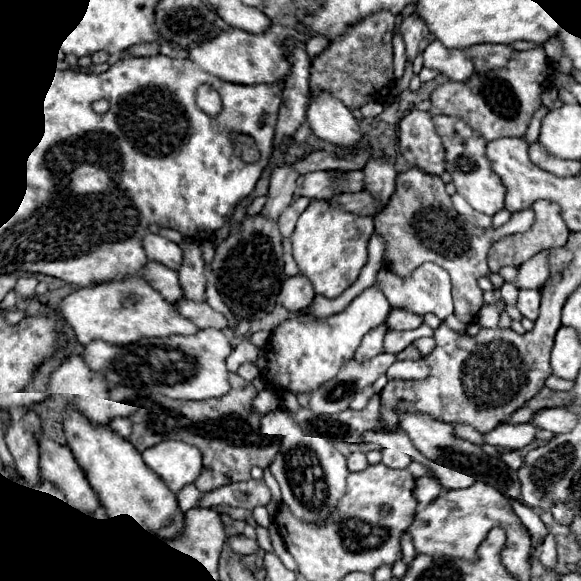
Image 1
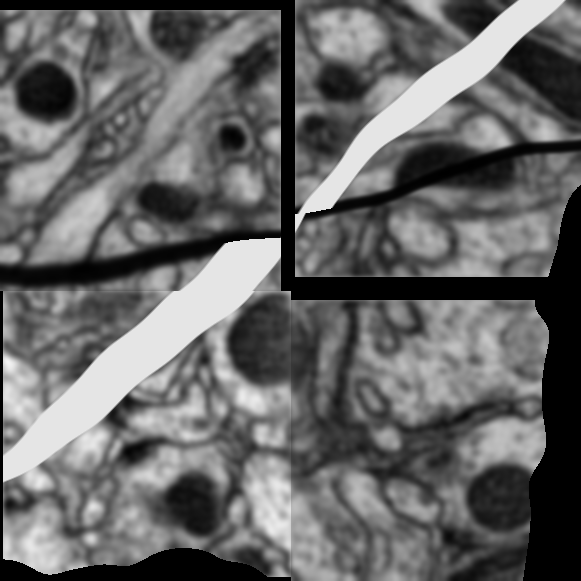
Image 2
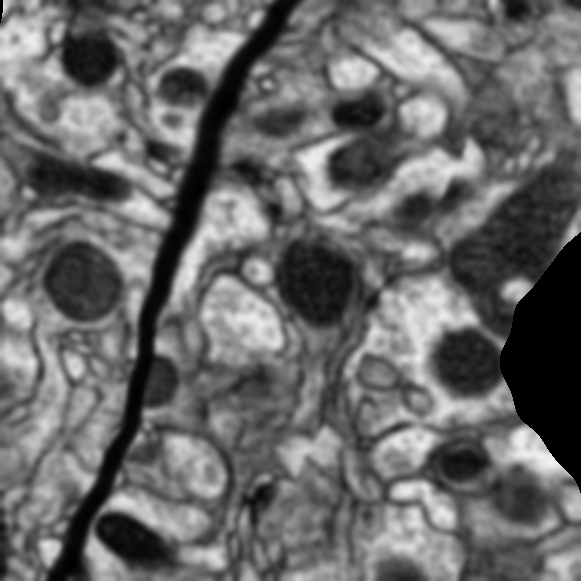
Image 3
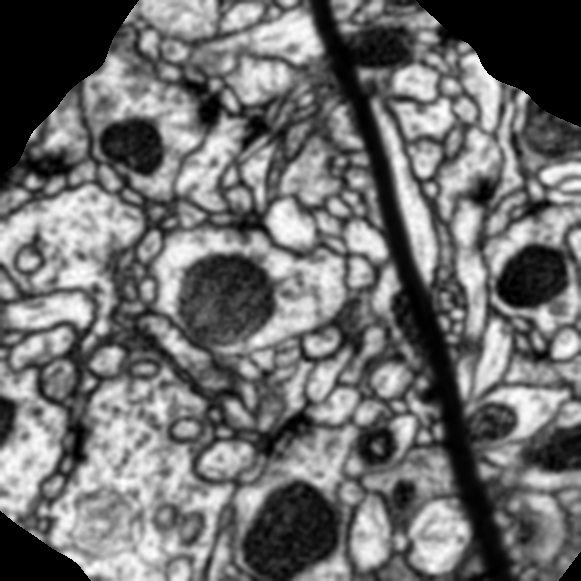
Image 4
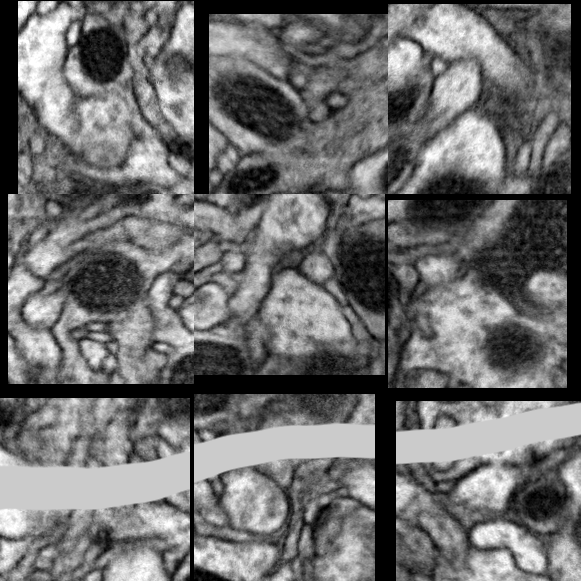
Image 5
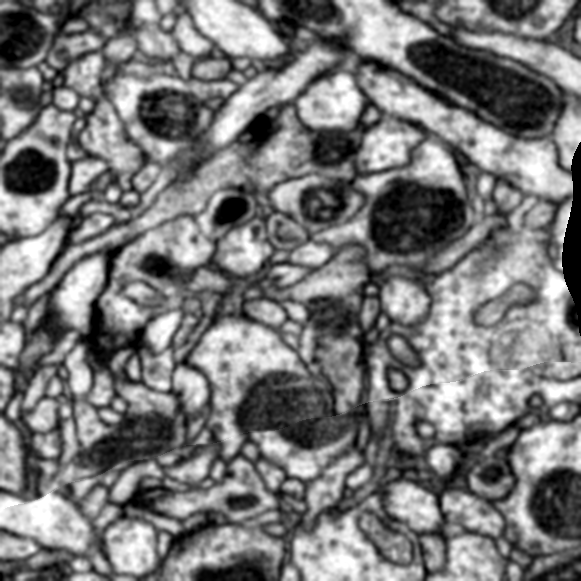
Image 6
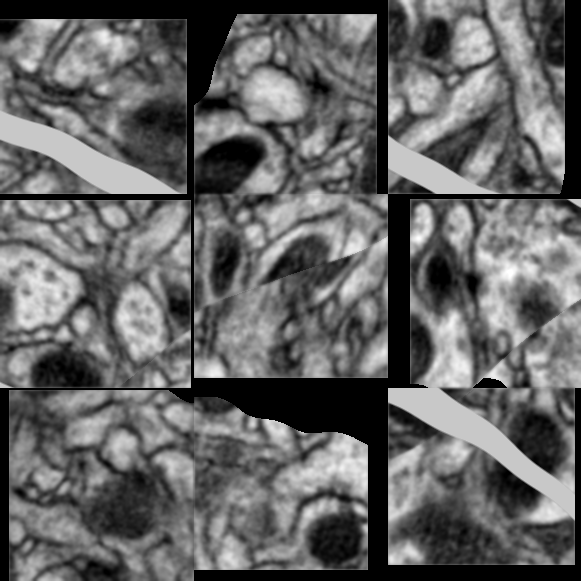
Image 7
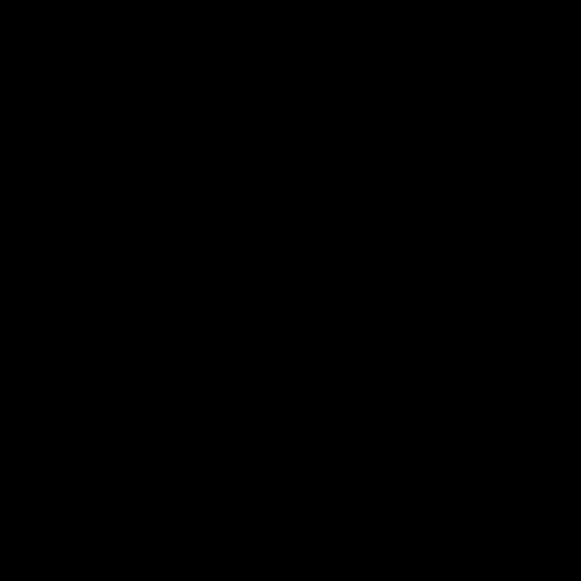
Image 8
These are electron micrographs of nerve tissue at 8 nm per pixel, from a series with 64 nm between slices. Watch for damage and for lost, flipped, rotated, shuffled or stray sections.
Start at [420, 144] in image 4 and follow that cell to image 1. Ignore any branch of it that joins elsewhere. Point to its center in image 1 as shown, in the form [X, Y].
[567, 357]

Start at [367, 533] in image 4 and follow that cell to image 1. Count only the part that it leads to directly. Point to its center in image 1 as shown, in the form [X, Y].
[74, 383]

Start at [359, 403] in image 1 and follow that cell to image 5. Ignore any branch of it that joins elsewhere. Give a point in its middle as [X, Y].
[221, 196]

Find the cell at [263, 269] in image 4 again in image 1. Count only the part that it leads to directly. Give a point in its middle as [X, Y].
[330, 245]

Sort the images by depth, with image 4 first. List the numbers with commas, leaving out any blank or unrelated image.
4, 2, 6, 7, 5, 3, 1

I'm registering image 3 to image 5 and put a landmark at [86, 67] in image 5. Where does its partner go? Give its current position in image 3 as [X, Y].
[69, 68]

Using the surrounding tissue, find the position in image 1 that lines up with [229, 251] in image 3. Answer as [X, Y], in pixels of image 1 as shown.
[316, 315]

